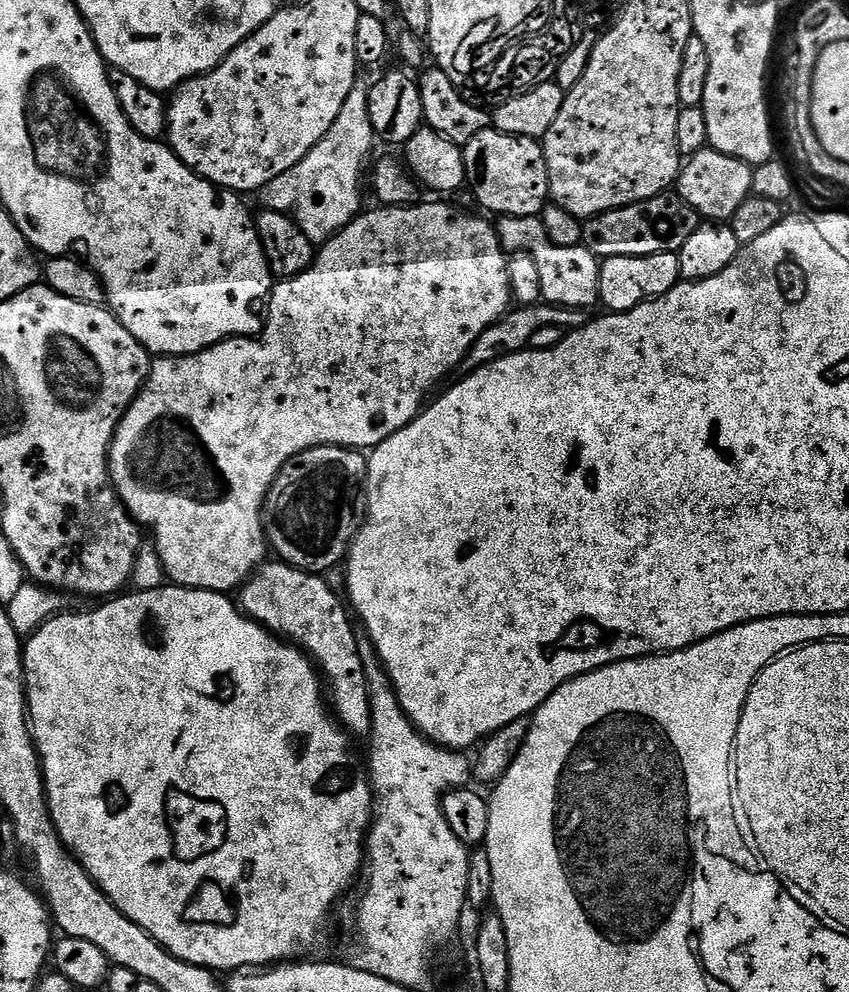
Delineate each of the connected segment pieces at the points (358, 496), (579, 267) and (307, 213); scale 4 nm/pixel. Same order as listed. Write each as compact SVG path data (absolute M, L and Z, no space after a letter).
M329 446L327 448L311 448L302 454L298 454L294 459L288 460L286 466L280 468L280 473L276 475L275 482L272 483L272 489L264 498L264 510L262 519L264 521L264 539L268 541L271 551L277 552L279 559L283 563L291 564L294 568L301 568L304 572L315 572L317 574L327 573L327 568L332 568L336 563L339 565L341 561L347 557L352 539L356 537L362 523L362 501L366 496L366 477L368 475L368 462L363 451L354 448L337 448Z
M502 216L495 221L496 237L505 253L525 252L538 266L542 278L542 297L558 308L583 308L592 310L600 298L601 261L583 246L554 246L539 216Z
M364 82L349 88L346 102L340 104L338 118L324 129L324 137L314 150L310 150L298 166L263 184L258 193L267 211L290 216L313 246L325 244L329 238L337 236L362 211L360 179L364 176L364 163L372 152L372 143L378 140L370 122L368 90L369 85Z

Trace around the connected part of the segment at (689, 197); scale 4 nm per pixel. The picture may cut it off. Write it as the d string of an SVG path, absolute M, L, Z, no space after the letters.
M709 146L687 157L678 177L678 191L680 197L705 221L728 222L734 210L738 210L738 206L742 206L742 202L753 195L753 171L753 165L738 158L730 158Z

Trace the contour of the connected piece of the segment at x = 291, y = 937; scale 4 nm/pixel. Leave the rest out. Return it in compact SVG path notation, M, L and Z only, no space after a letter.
M161 586L144 591L132 590L129 596L117 595L109 599L101 608L93 612L61 611L49 617L39 629L23 641L24 654L24 694L28 702L28 722L32 729L32 742L40 755L40 767L44 769L44 789L48 795L48 809L56 827L56 835L65 848L88 871L88 876L103 890L109 902L126 918L130 918L142 930L146 930L170 954L179 960L197 964L200 968L215 970L217 973L232 974L237 970L260 970L265 966L275 966L281 962L292 962L303 952L311 950L316 935L324 928L332 907L340 900L340 895L352 884L356 875L361 875L366 864L366 837L372 823L372 786L368 782L365 769L356 761L356 752L349 733L340 727L330 715L329 705L322 695L322 677L315 664L294 644L285 642L281 637L273 636L267 628L243 615L237 601L223 592L207 592L201 588L182 588L179 586Z

